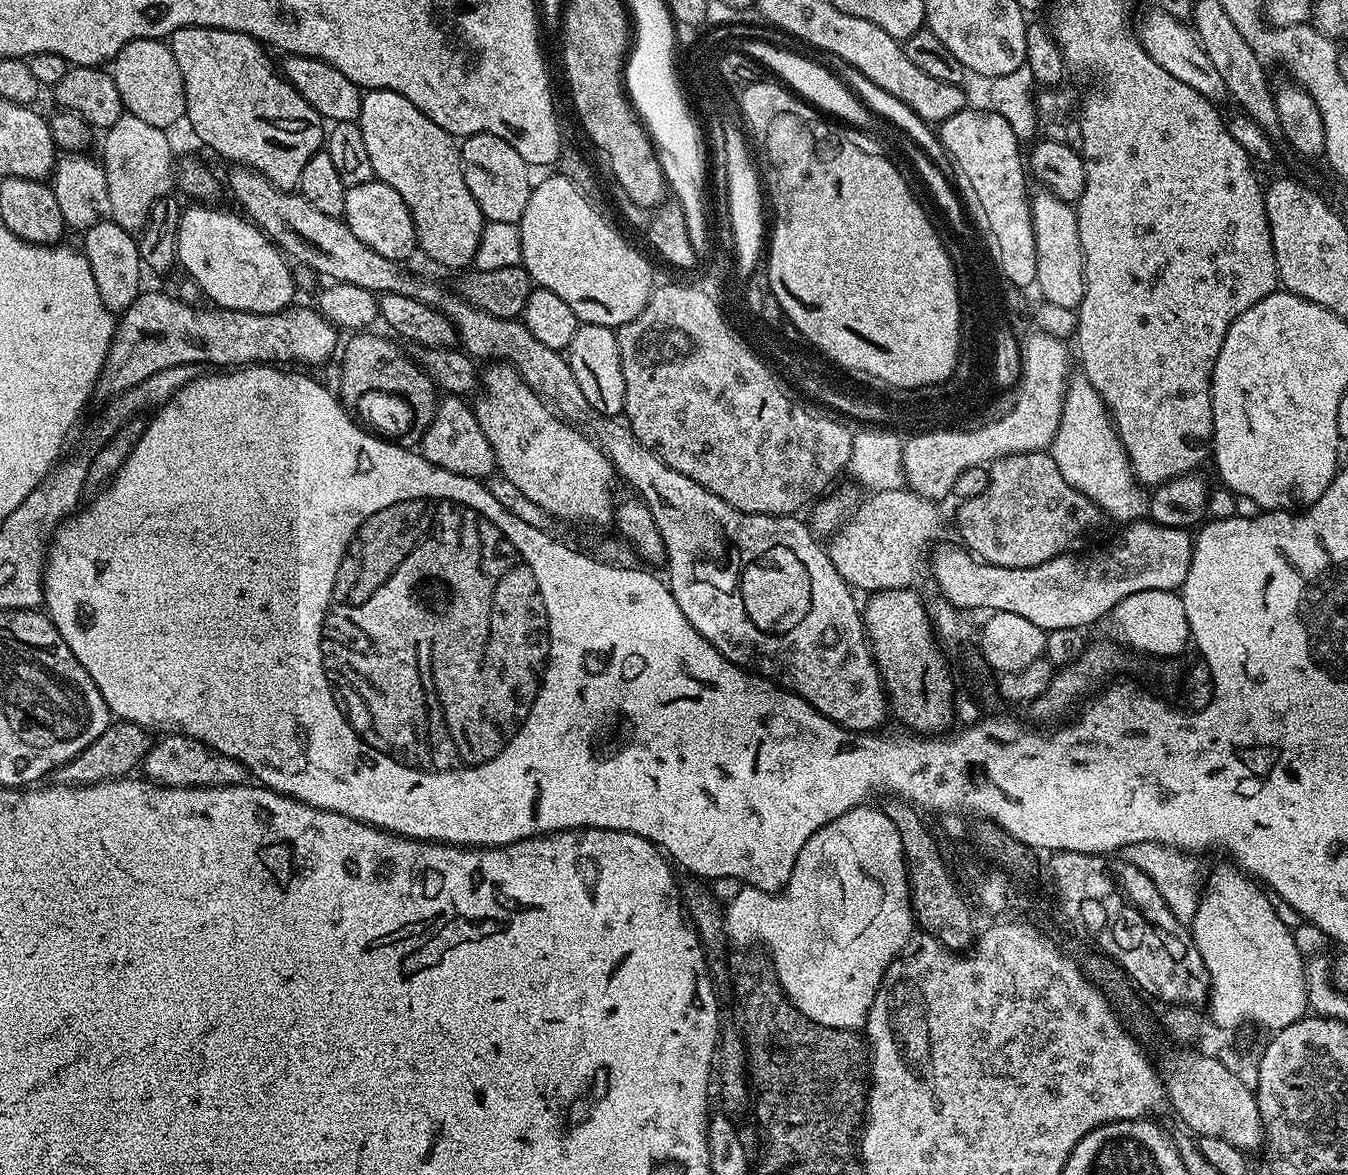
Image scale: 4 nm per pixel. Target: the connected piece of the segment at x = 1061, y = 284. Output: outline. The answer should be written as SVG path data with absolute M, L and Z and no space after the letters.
M1040 190L1030 200L1032 206L1032 221L1034 222L1034 246L1038 258L1035 287L1040 288L1043 299L1054 306L1066 306L1079 309L1084 293L1084 251L1082 238L1078 238L1078 218L1076 209L1069 201L1060 200L1050 191Z

